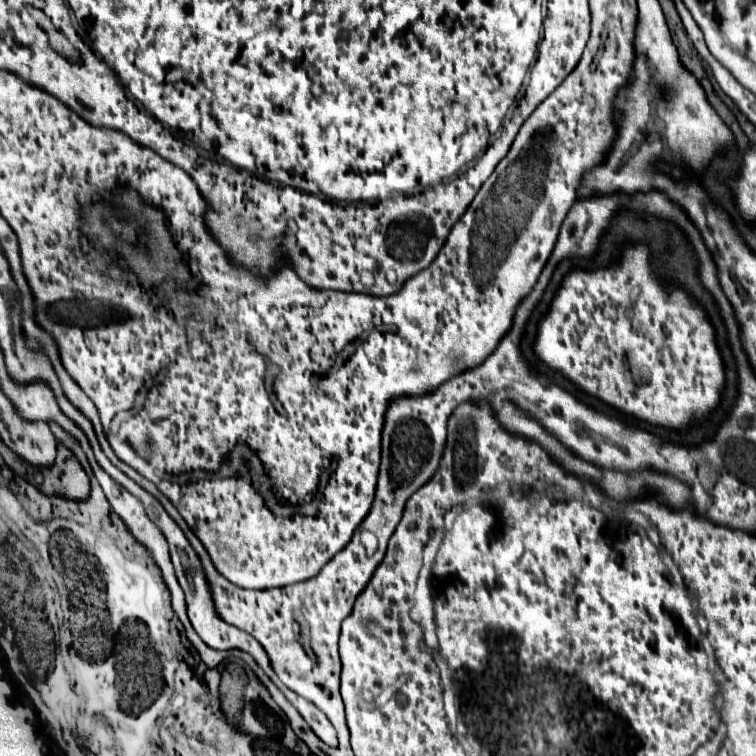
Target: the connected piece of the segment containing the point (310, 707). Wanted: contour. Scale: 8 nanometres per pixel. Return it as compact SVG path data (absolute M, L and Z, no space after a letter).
M279 682L277 686L279 686L279 690L287 696L287 700L301 712L301 716L307 720L307 724L313 728L313 732L315 732L325 744L337 746L337 734L335 734L335 728L331 726L329 718L327 718L315 704L311 704L311 702L305 700L305 698L301 698L301 696L295 694L293 690L289 690L283 682Z

